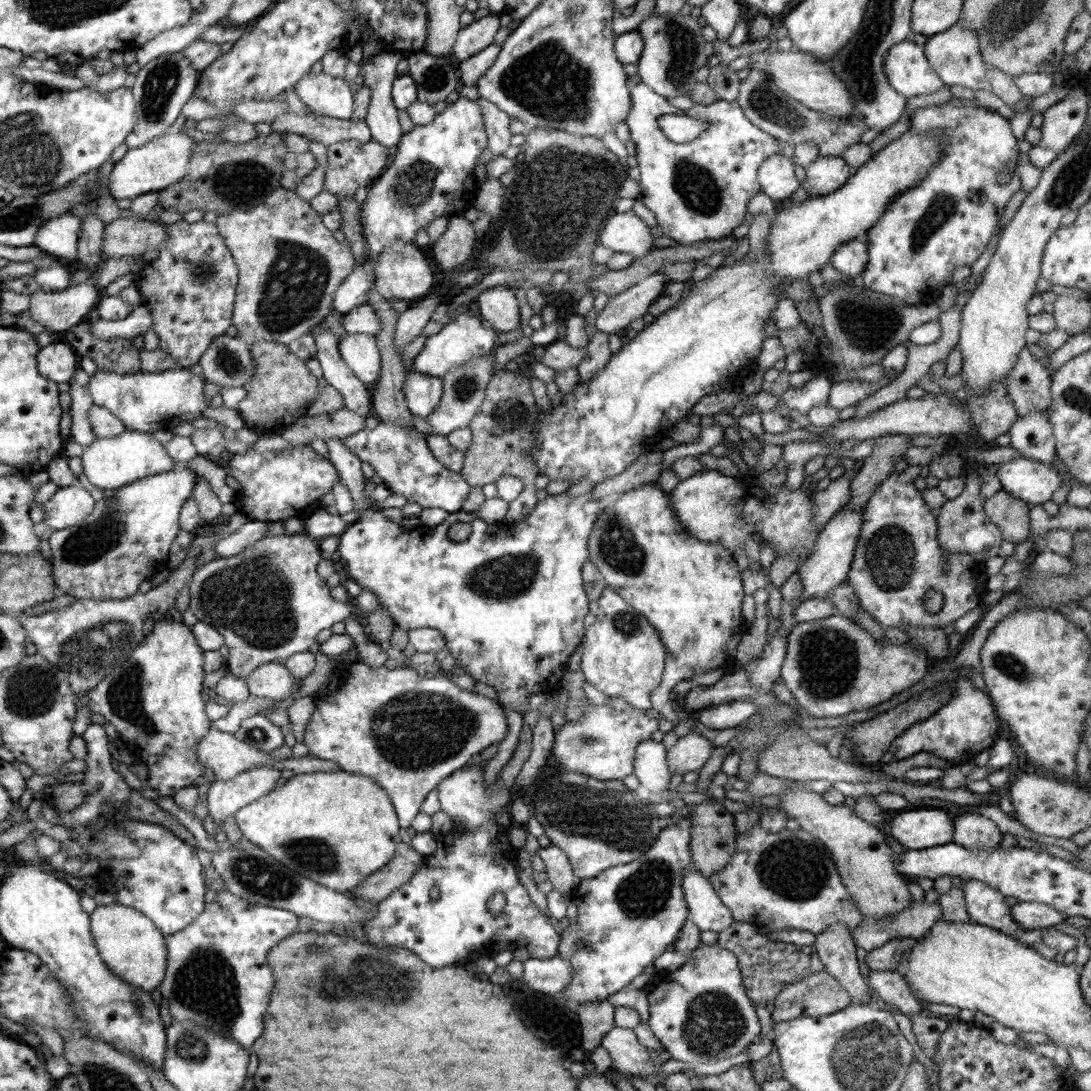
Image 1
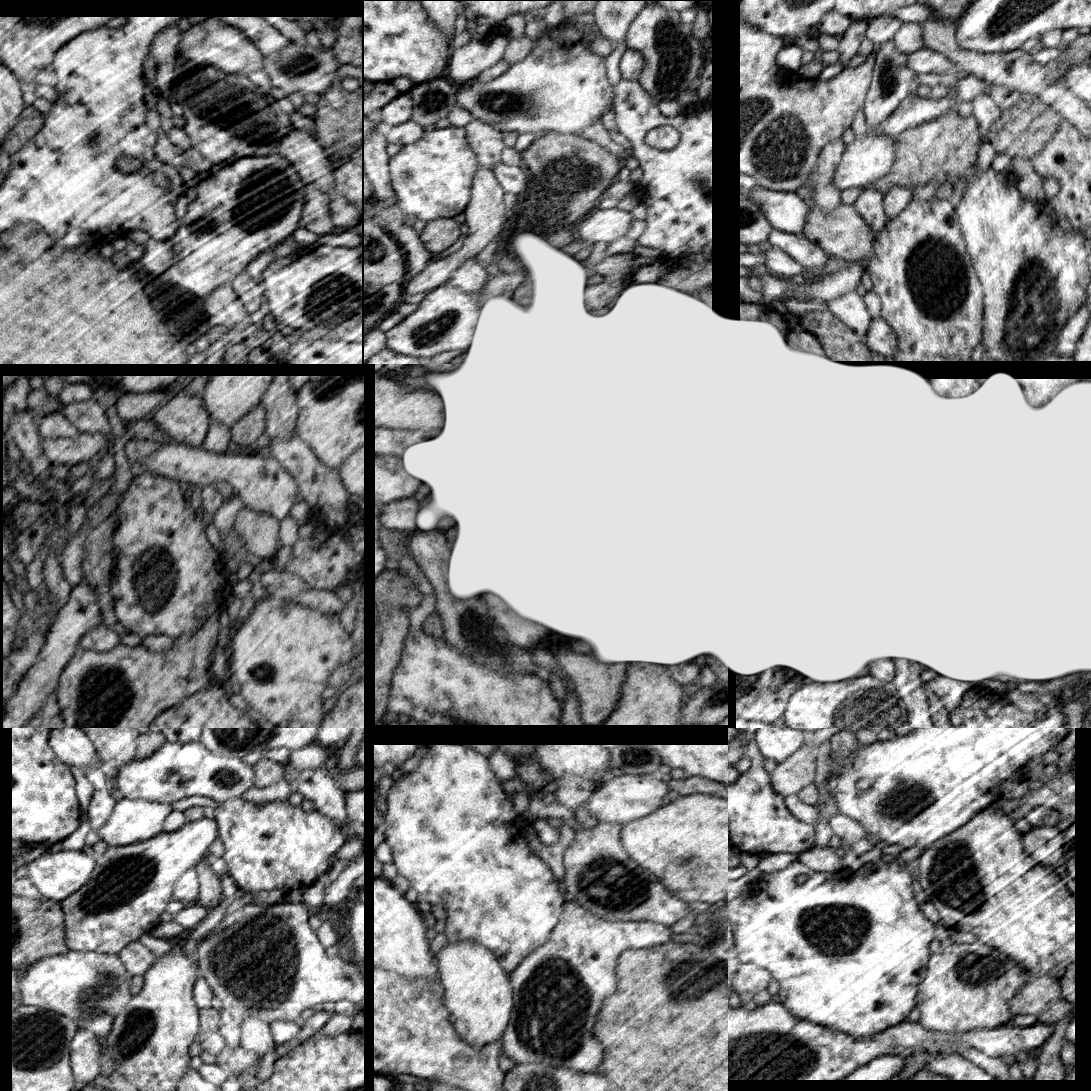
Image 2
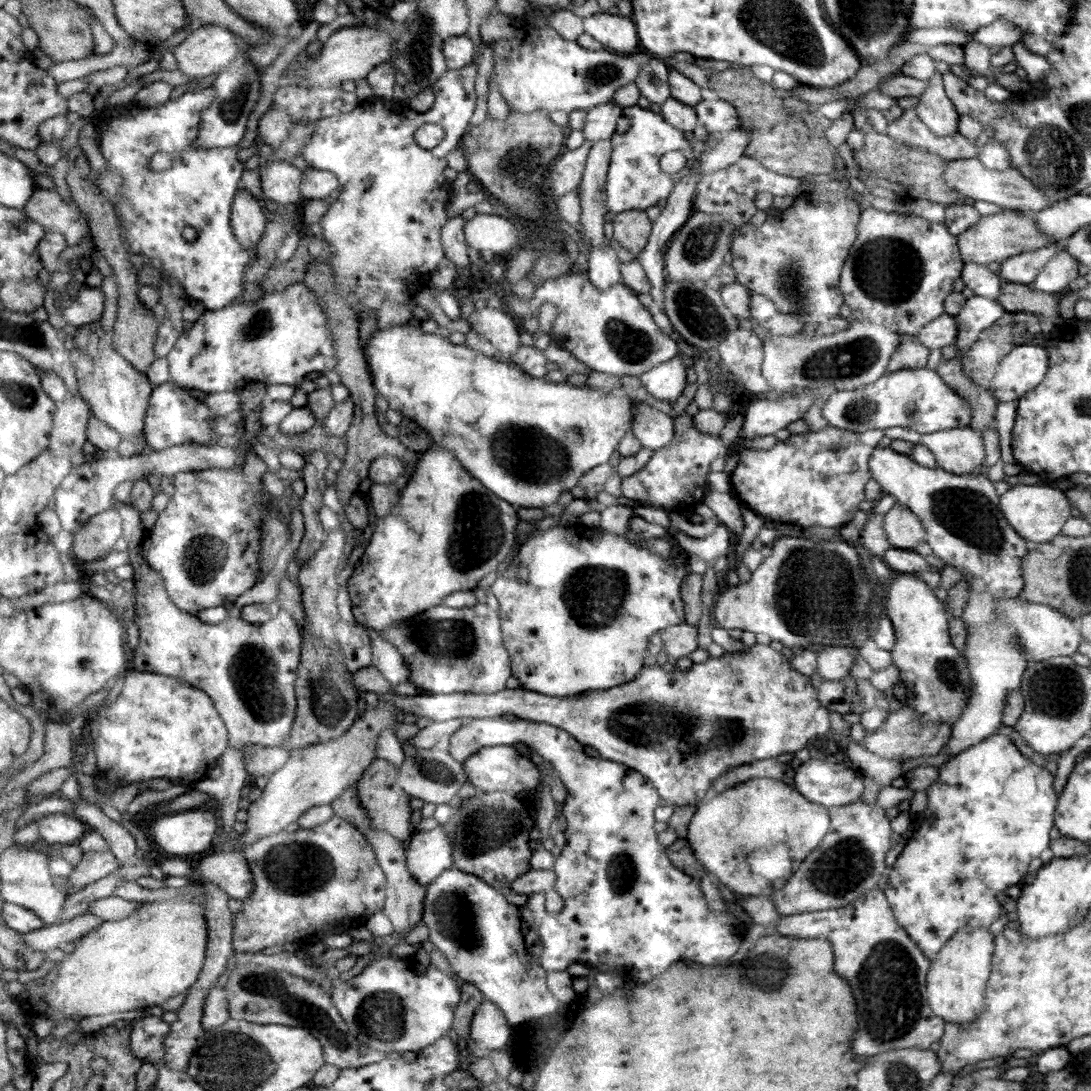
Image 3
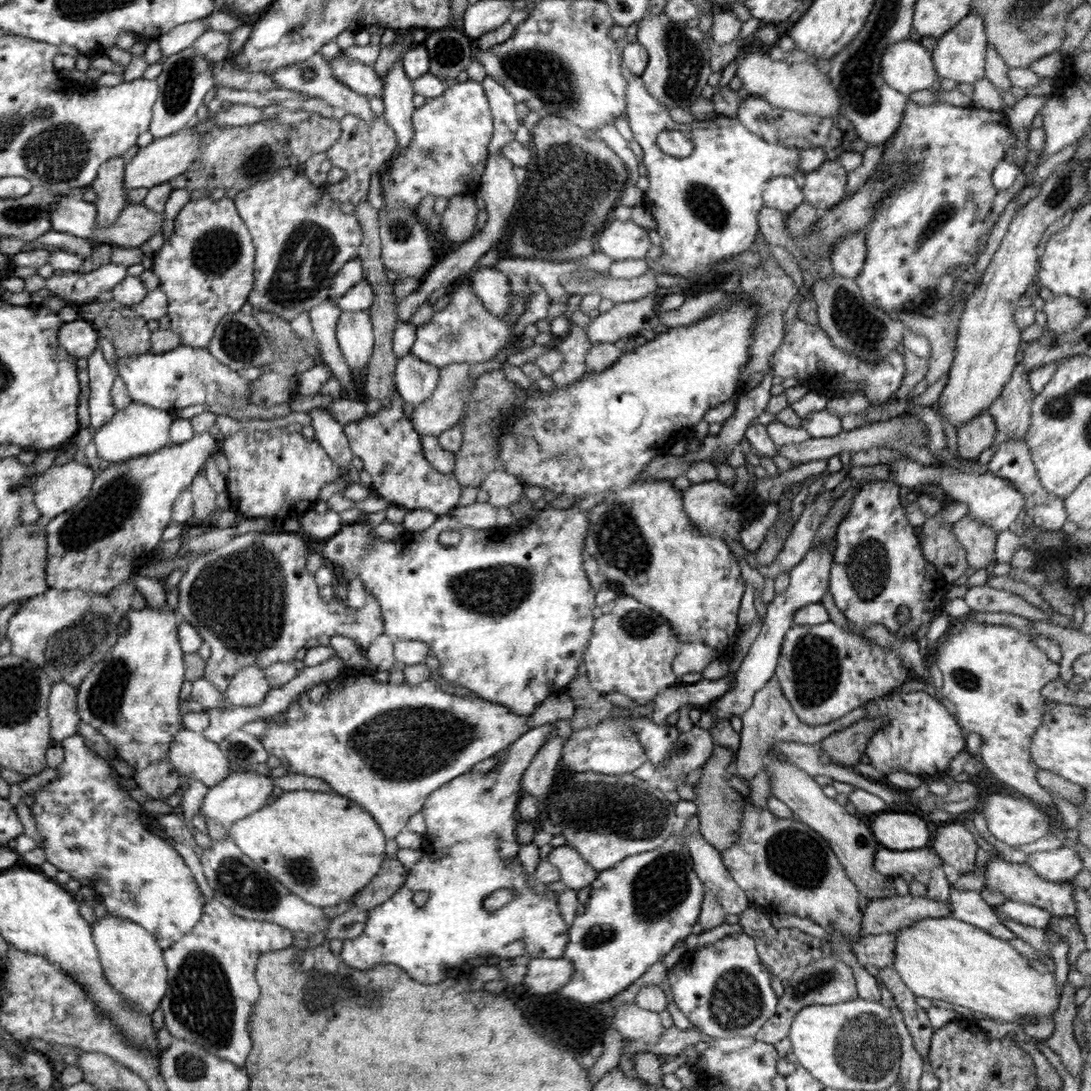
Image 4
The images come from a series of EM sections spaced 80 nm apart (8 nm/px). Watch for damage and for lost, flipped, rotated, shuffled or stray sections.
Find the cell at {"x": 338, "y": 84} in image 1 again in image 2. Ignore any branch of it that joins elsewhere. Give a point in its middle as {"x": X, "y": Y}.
{"x": 1088, "y": 82}

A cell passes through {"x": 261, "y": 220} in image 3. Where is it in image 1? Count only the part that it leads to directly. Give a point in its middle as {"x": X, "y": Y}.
{"x": 850, "y": 260}

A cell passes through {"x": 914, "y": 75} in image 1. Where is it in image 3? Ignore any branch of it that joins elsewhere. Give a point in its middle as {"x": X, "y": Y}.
{"x": 205, "y": 50}

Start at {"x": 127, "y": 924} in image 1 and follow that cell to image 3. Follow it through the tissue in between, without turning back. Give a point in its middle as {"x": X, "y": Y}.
{"x": 955, "y": 981}

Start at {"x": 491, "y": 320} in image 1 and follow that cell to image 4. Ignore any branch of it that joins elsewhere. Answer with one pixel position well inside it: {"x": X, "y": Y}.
{"x": 494, "y": 289}

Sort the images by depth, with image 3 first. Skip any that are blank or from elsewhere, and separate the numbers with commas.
3, 2, 4, 1

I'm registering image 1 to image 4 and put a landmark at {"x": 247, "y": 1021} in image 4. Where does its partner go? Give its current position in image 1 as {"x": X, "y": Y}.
{"x": 253, "y": 1008}

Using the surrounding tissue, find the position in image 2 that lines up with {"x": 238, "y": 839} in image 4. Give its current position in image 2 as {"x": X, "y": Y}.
{"x": 616, "y": 841}

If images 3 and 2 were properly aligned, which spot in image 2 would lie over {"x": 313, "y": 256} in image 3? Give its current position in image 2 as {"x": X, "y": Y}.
{"x": 400, "y": 592}

